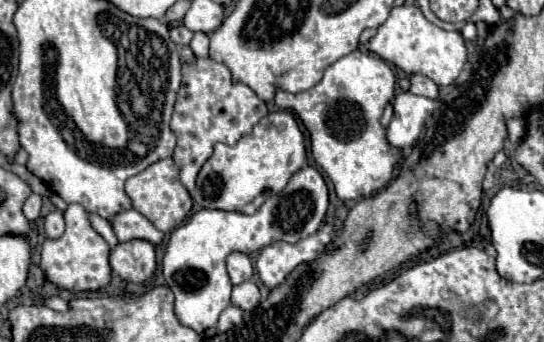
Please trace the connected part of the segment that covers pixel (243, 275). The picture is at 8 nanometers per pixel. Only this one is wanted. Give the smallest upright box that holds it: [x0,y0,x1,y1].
[227,253,253,285]

